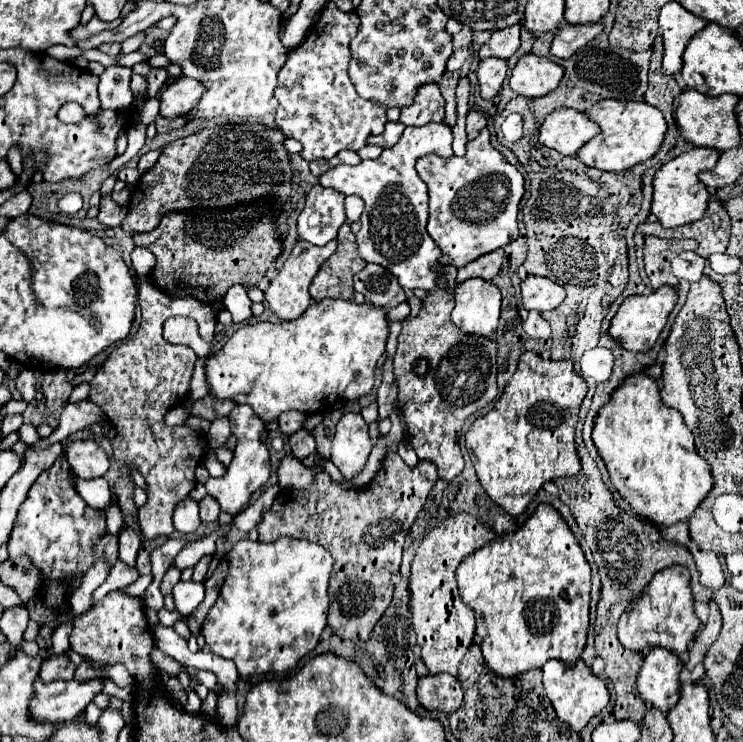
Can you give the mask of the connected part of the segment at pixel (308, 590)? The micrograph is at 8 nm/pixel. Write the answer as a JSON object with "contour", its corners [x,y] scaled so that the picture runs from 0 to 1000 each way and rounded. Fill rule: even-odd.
{"contour":[[[380,722],[371,730],[320,728],[307,744],[307,776],[301,779],[296,803],[272,841],[272,854],[283,876],[293,884],[315,889],[323,911],[355,906],[393,906],[401,892],[417,881],[439,844],[441,825],[441,779],[447,771],[447,749],[431,733]]]}

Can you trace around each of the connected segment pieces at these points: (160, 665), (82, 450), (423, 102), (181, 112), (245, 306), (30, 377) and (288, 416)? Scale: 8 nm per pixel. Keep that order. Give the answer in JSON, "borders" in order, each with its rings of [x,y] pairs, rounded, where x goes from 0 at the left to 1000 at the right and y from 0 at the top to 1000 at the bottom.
{"borders":[[[[207,873],[207,876],[205,876],[202,887],[205,887],[205,895],[207,895],[213,903],[223,903],[229,911],[237,911],[237,906],[245,900],[245,898],[242,898],[231,884],[226,884],[226,881],[215,879],[213,873]]],[[[105,593],[89,601],[89,620],[97,639],[109,646],[137,643],[148,629],[143,609],[124,593]]],[[[568,113],[560,124],[557,140],[541,146],[538,164],[546,170],[571,170],[576,164],[595,164],[598,159],[598,132],[587,113]]],[[[245,105],[237,108],[218,124],[215,156],[226,162],[250,156],[258,146],[266,143],[275,124],[277,119],[266,108],[245,108]]],[[[312,385],[312,388],[307,388],[299,410],[301,410],[301,415],[310,418],[315,434],[328,434],[328,431],[334,431],[339,426],[339,418],[336,418],[339,404],[334,402],[328,385]]],[[[30,499],[27,507],[22,509],[22,523],[27,526],[27,531],[35,542],[46,539],[46,534],[48,534],[48,504],[46,504],[46,499]]],[[[388,553],[374,563],[374,574],[377,574],[380,585],[385,585],[385,588],[401,582],[406,577],[406,571],[409,571],[409,558],[401,553]]]]}

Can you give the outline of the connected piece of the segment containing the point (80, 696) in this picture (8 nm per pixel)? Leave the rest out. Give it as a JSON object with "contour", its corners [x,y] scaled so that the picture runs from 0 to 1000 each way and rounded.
{"contour":[[[54,914],[46,919],[48,938],[43,941],[40,960],[43,968],[59,973],[92,973],[110,962],[116,951],[127,943],[129,935],[137,933],[140,916],[127,914],[118,919],[70,919],[59,922]]]}

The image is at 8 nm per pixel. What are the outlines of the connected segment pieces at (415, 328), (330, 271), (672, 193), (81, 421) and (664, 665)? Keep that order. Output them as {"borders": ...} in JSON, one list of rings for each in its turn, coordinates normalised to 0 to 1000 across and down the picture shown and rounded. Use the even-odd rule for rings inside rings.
{"borders":[[[[576,391],[576,399],[568,404],[563,426],[549,426],[541,437],[536,453],[536,472],[530,477],[530,504],[536,518],[536,555],[546,563],[549,571],[549,596],[557,604],[565,620],[579,620],[587,625],[592,644],[611,647],[622,631],[624,617],[619,609],[616,582],[622,580],[627,563],[651,547],[657,547],[668,531],[668,461],[654,453],[638,453],[622,447],[608,431],[606,420],[611,415],[611,399],[595,391]]],[[[460,302],[455,310],[455,334],[425,367],[417,385],[417,399],[425,407],[436,402],[474,404],[474,375],[490,358],[493,353],[482,342],[479,318],[468,302]]],[[[931,199],[907,216],[896,218],[883,235],[880,235],[880,259],[878,259],[878,288],[886,294],[886,299],[894,307],[913,307],[929,299],[942,296],[953,280],[953,256],[939,243],[939,232],[958,229],[966,218],[969,205],[958,199]]],[[[110,539],[110,542],[102,542],[102,544],[89,544],[89,550],[83,553],[81,558],[81,566],[78,566],[78,577],[70,582],[66,589],[62,589],[43,600],[46,606],[54,606],[57,604],[65,604],[73,598],[73,596],[83,596],[86,590],[92,590],[94,585],[105,582],[105,580],[113,580],[118,577],[121,571],[137,571],[143,569],[143,561],[140,555],[121,539]]],[[[875,873],[859,911],[859,930],[869,949],[899,960],[915,943],[915,903],[921,895],[896,873]]]]}

